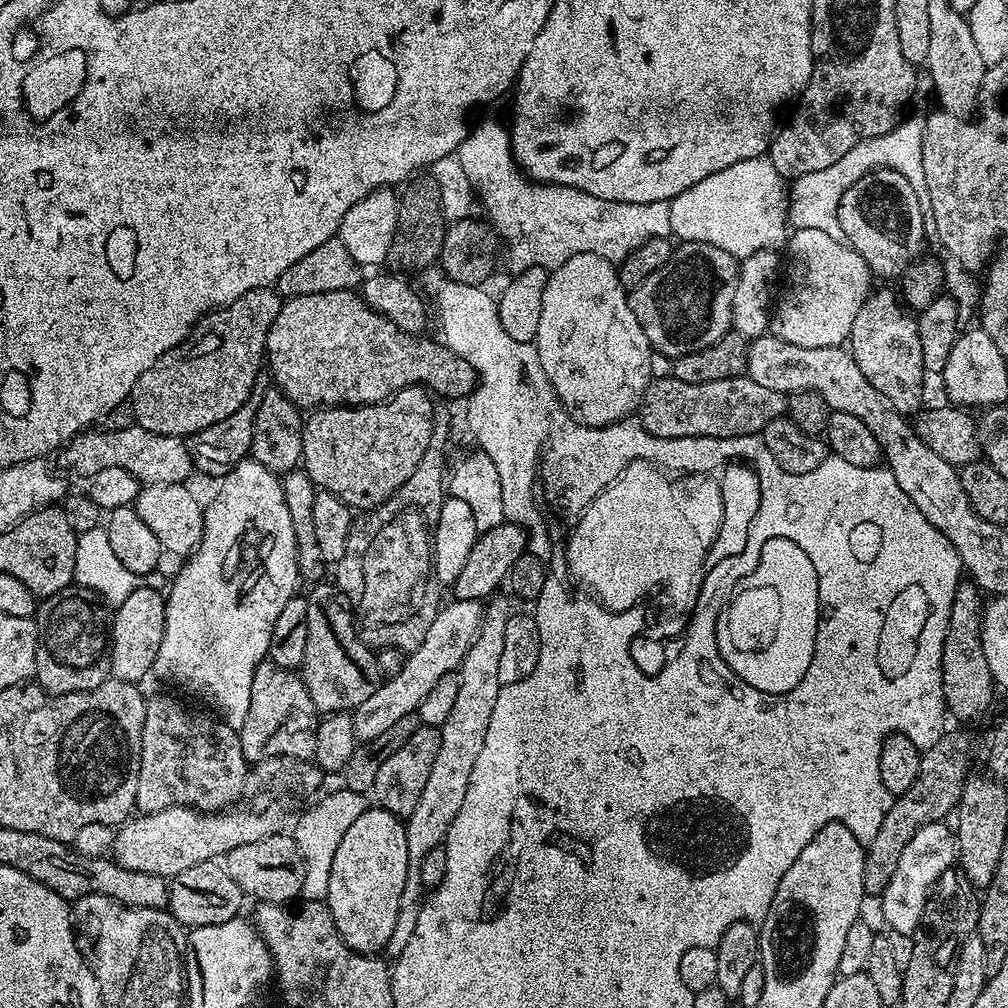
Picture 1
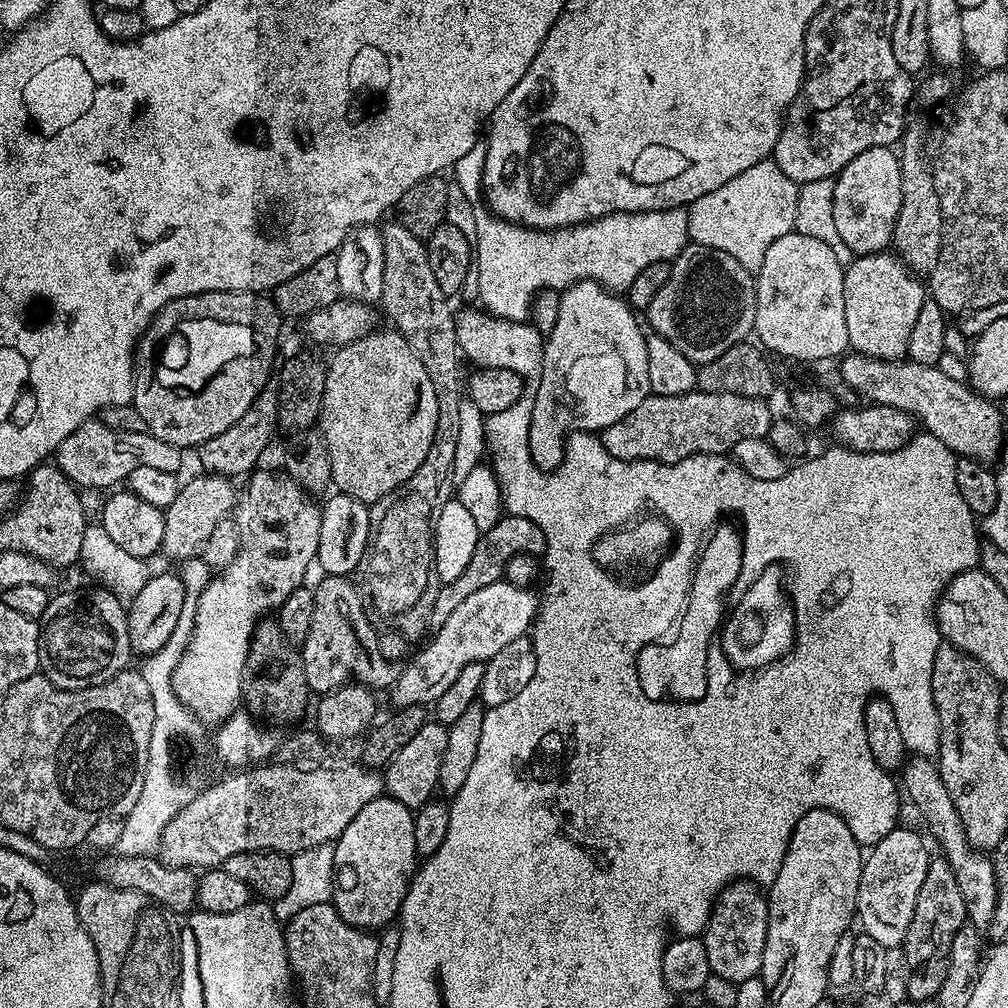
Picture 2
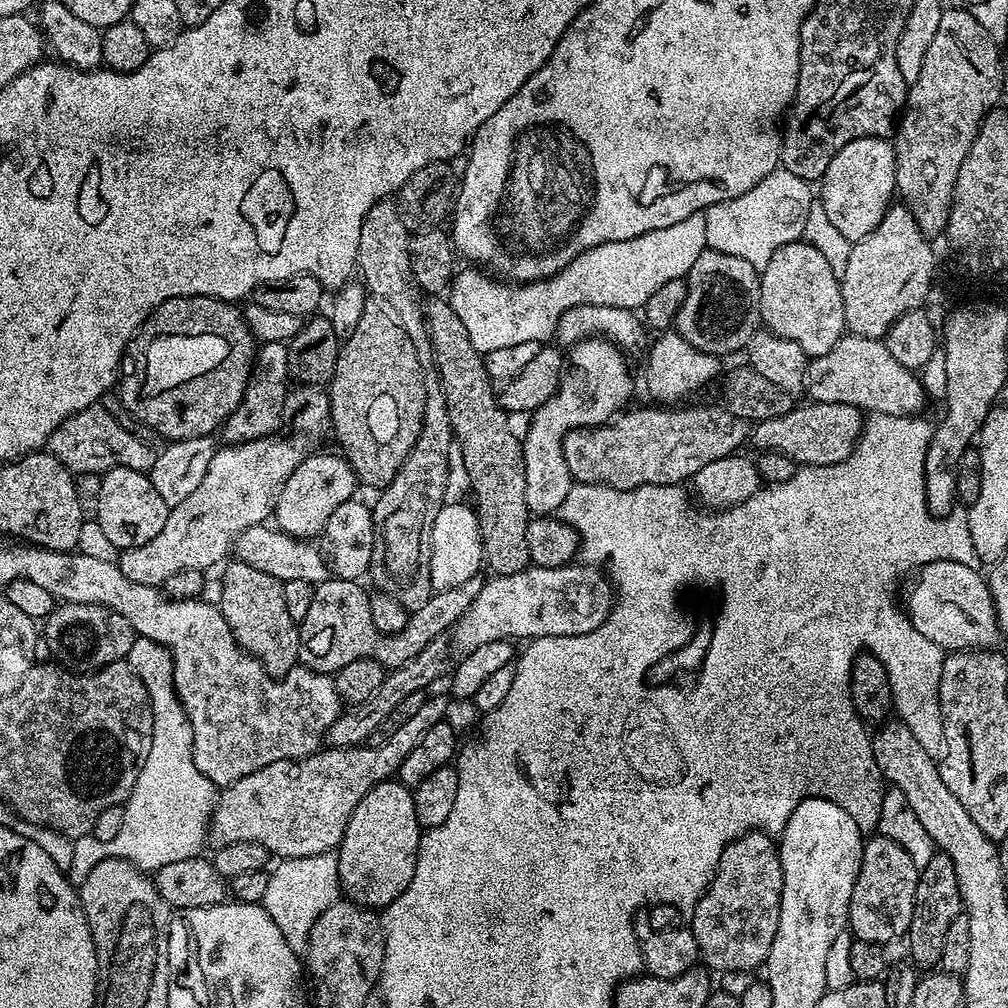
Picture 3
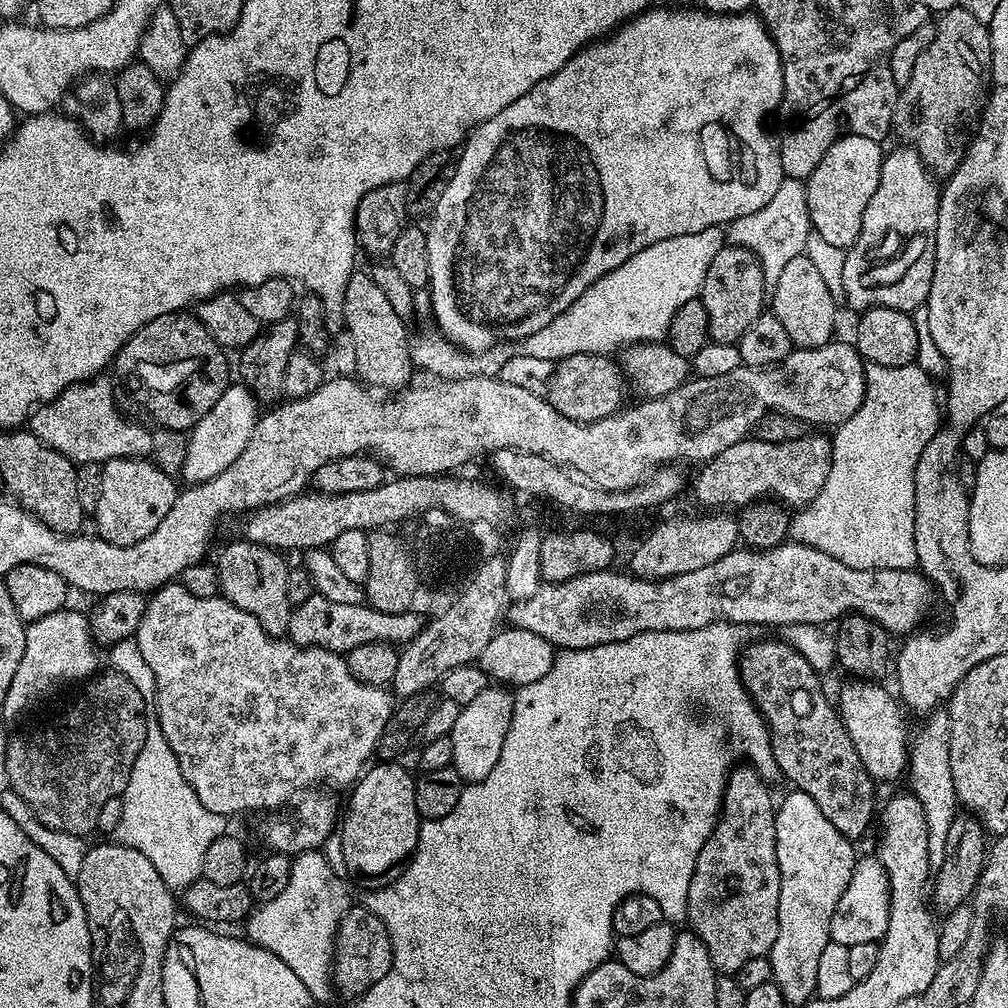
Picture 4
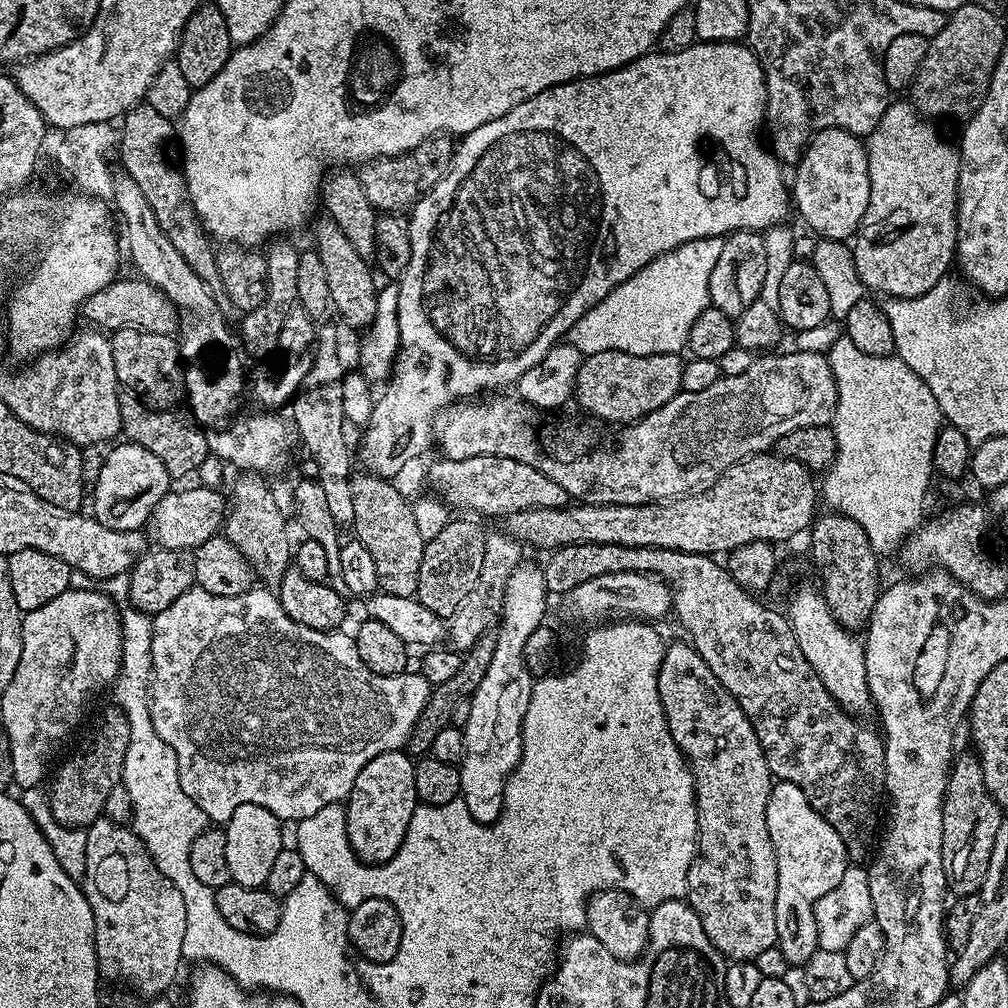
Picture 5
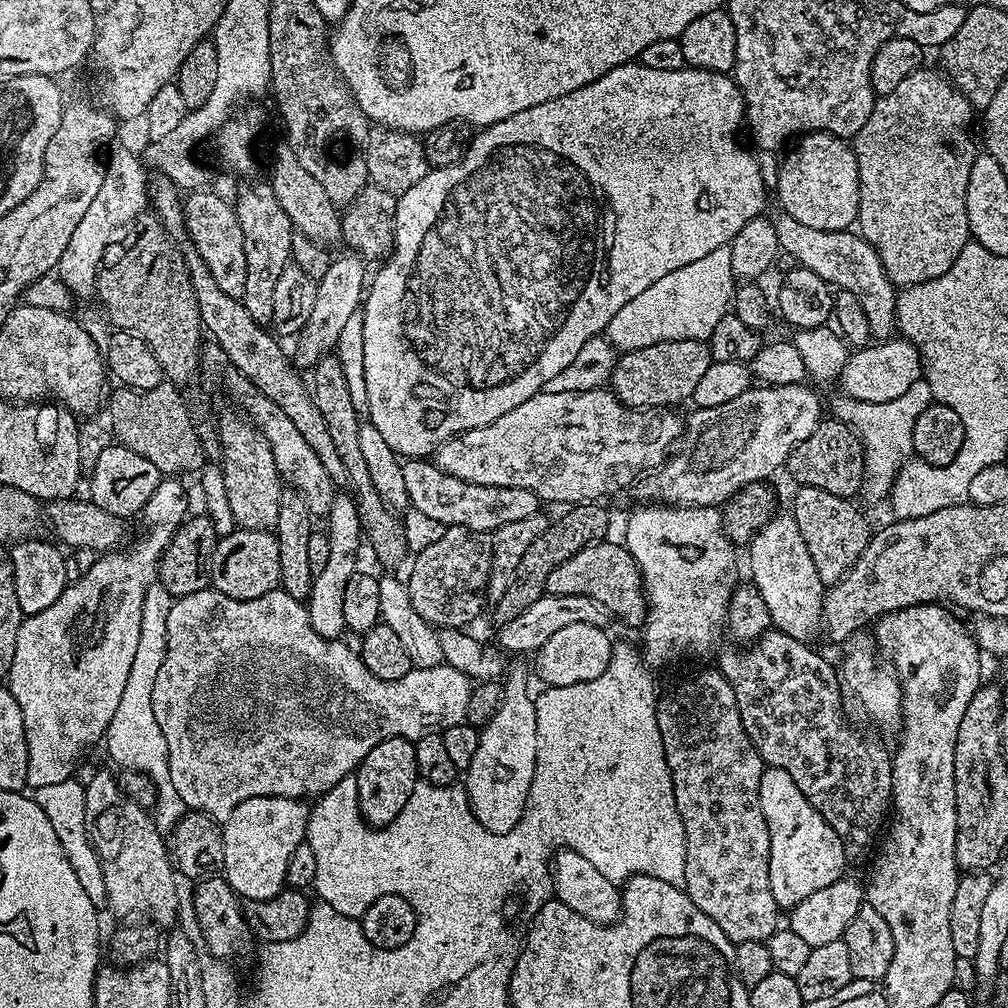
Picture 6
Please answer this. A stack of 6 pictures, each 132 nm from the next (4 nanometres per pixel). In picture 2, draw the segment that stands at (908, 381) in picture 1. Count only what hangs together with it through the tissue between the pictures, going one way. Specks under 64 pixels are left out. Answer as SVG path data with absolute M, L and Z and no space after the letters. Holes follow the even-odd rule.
M891 251L856 256L844 269L846 334L853 353L879 360L903 360L908 355L910 330L926 299L921 277L913 274Z

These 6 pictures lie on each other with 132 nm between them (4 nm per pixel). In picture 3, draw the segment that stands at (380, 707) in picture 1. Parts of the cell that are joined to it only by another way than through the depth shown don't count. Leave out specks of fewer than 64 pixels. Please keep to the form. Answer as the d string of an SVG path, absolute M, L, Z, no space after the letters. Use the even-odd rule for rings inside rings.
M573 562L561 568L538 568L529 566L526 570L522 570L513 576L492 576L491 579L485 582L482 586L482 590L478 594L478 598L474 598L470 610L466 610L464 617L456 623L454 637L456 636L456 644L460 647L459 651L466 653L470 650L474 650L478 646L486 646L486 642L498 642L499 640L511 640L516 642L519 641L519 636L524 639L524 642L528 642L538 636L578 636L580 634L590 634L594 630L598 630L598 626L602 626L602 622L606 622L606 618L612 612L613 603L614 585L599 567L589 566L584 562Z

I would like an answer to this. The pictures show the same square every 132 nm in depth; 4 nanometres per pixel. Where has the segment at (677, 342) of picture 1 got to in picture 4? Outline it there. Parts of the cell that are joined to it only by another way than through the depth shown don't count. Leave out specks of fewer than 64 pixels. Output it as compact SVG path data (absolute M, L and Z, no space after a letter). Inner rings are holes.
M728 244L710 262L710 270L706 270L704 285L698 297L706 306L708 334L711 343L735 344L750 330L750 322L758 318L766 308L764 291L764 275L762 266L756 255L750 250L740 248L737 244Z

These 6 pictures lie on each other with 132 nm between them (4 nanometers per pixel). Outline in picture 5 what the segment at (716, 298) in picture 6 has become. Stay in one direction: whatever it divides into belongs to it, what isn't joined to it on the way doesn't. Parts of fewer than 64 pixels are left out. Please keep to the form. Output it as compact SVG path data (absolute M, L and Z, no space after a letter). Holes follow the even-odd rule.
M711 236L710 238L698 238L654 258L642 270L638 270L626 282L622 282L606 298L602 298L574 326L567 334L567 343L580 351L581 357L602 354L602 350L622 350L622 354L677 354L683 353L688 347L690 338L690 326L698 319L702 310L710 307L710 274L714 271L714 265L722 254L722 246L725 237Z

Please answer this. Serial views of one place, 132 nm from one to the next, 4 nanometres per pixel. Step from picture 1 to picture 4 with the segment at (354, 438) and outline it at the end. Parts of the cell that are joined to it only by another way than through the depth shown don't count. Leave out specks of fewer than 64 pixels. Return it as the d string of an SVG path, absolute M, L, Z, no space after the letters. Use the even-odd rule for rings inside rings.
M367 271L353 272L344 293L346 330L354 338L354 350L358 354L356 376L365 385L376 390L403 389L413 379L411 376L412 370L414 371L410 337L408 338L408 332L404 329L405 317L394 314L390 298L382 294L378 282L374 282L374 278Z

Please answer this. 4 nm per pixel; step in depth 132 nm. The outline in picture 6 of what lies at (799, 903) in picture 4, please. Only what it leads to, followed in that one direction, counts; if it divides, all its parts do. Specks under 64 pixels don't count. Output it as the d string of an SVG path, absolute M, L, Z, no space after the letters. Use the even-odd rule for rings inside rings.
M765 767L758 798L770 830L770 890L779 908L791 910L802 898L810 898L814 890L822 890L845 875L844 841L810 806L786 770Z

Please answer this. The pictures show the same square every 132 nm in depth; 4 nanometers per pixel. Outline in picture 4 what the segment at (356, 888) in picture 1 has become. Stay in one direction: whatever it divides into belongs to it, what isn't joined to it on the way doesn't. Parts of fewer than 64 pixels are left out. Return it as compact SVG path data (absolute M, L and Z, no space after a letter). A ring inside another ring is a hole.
M400 762L376 763L373 763L360 779L351 785L352 797L348 800L348 809L345 812L343 809L342 823L338 828L344 855L344 868L352 871L362 883L368 884L366 886L380 886L385 882L395 880L400 875L413 850L416 849L422 823L422 818L418 814L418 806L414 802L416 782L413 773L408 773Z

